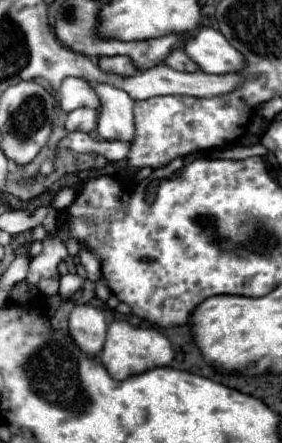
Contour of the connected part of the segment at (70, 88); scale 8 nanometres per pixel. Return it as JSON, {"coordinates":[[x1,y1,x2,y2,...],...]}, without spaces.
{"coordinates":[[65,78,61,84,61,110,65,114,73,112,75,108,99,108,99,98,93,86,83,78]]}

